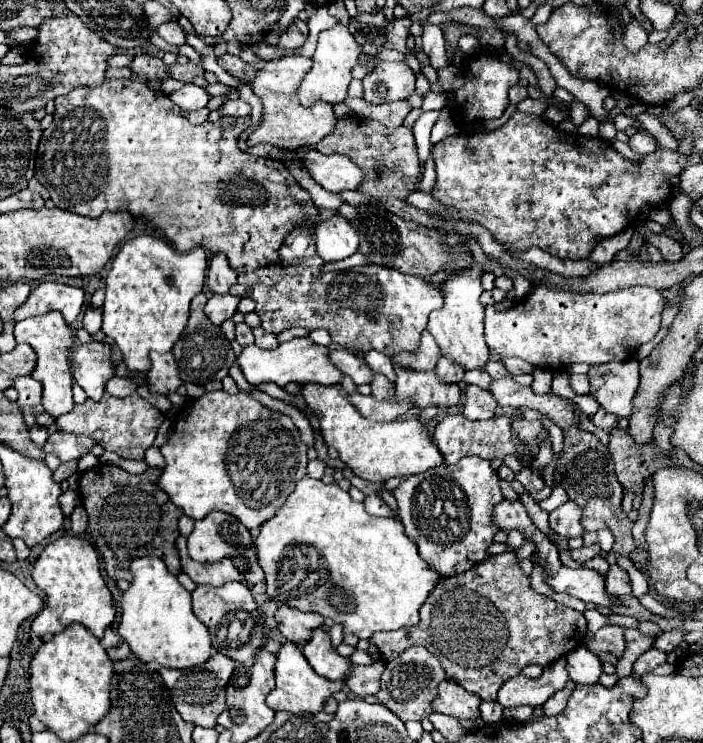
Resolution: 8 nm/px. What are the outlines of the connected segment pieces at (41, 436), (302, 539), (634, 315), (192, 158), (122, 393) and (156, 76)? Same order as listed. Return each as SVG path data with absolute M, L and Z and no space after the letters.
M31 427L29 428L29 437L33 441L33 443L39 447L43 448L44 444L48 438L48 429L46 427Z
M308 475L296 483L296 489L286 497L274 517L260 525L254 543L260 567L266 573L266 593L272 599L330 617L344 627L344 633L354 633L360 639L370 639L378 631L396 631L416 625L418 609L438 581L438 573L418 557L416 545L408 541L400 519L374 517L336 483L324 483Z
M534 287L530 295L514 303L508 311L498 313L494 307L486 307L484 329L486 343L502 357L520 357L534 367L546 371L564 371L572 363L604 365L610 361L628 361L636 357L640 345L654 339L660 329L660 317L664 311L664 299L658 289L652 287L626 287L620 291L592 295L592 293L566 293L548 287Z
M106 79L102 85L78 87L78 89L72 89L64 97L56 97L54 121L48 129L42 131L34 175L50 191L50 199L60 209L66 209L66 211L72 211L76 215L84 215L84 217L90 217L90 219L100 217L100 213L104 213L104 211L128 211L132 217L142 217L144 221L148 221L178 251L190 251L194 247L204 247L214 255L224 253L228 257L230 267L236 273L248 273L248 271L256 271L258 267L264 267L264 265L278 261L278 249L280 249L286 233L290 233L290 229L294 229L300 221L308 221L310 225L314 225L320 219L318 219L318 209L314 207L308 191L304 191L302 187L296 187L296 183L290 183L290 173L284 167L280 167L272 159L254 157L254 155L248 155L248 153L238 149L238 143L236 143L238 135L246 127L248 127L248 119L240 119L240 117L220 117L216 123L204 121L200 125L192 125L182 115L182 109L178 105L174 105L168 95L164 95L162 91L150 89L144 81L138 81L138 79Z
M112 377L108 383L106 383L106 393L114 395L114 397L128 397L132 391L136 391L138 383L130 381L130 379L124 379L124 377Z
M144 53L136 55L134 61L130 63L130 69L146 81L162 81L162 79L170 77L170 71L168 71L168 65L164 63L164 59L154 57L154 55L144 55Z

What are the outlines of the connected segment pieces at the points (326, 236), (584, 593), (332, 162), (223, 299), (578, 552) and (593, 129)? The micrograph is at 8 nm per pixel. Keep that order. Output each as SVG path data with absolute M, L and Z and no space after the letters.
M340 213L328 221L316 223L314 233L318 255L328 263L346 259L358 251L360 237L356 229L350 225L350 221L344 219Z
M546 563L546 583L558 593L578 597L586 603L590 601L604 607L616 603L616 597L610 597L604 589L604 577L594 569L586 569L586 567L568 569L564 565L550 567Z
M312 149L304 157L304 165L312 179L330 193L344 193L362 185L362 169L344 155L322 155Z
M212 295L204 307L204 313L208 315L208 319L216 325L220 325L222 321L230 319L234 315L234 311L238 309L240 297L236 295Z
M590 545L590 547L580 547L580 549L572 549L570 551L570 555L572 555L572 559L574 561L578 561L578 563L582 563L582 561L586 561L586 559L592 559L592 557L596 557L600 553L600 545Z
M590 116L579 127L578 133L587 137L596 137L599 133L599 122Z

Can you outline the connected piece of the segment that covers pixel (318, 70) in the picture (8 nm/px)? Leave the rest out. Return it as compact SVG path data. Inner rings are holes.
M334 25L332 29L326 29L318 35L318 47L312 57L312 69L306 73L304 81L300 83L300 89L296 89L296 99L300 99L300 105L310 107L316 101L326 103L340 103L346 99L348 85L352 81L352 67L358 61L358 55L362 53L362 47L354 41L354 35L348 31L348 25Z

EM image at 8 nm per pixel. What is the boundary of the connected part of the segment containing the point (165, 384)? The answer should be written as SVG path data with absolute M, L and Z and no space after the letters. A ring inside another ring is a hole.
M150 353L150 371L148 375L148 389L152 393L162 393L166 395L168 391L176 391L182 381L178 377L178 367L176 367L176 359L172 353Z

